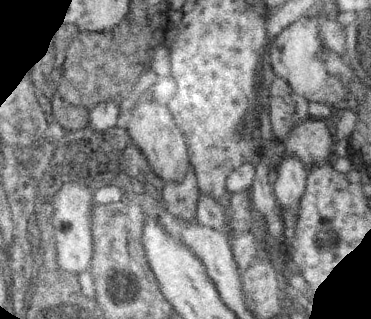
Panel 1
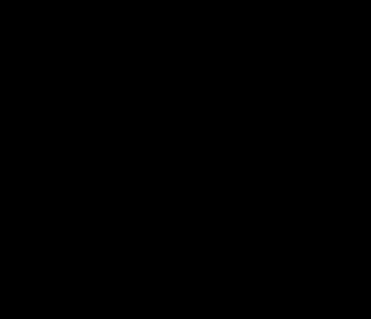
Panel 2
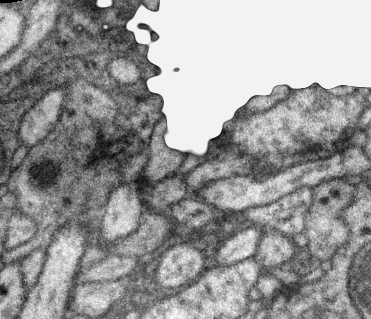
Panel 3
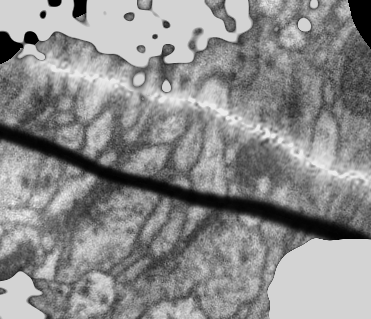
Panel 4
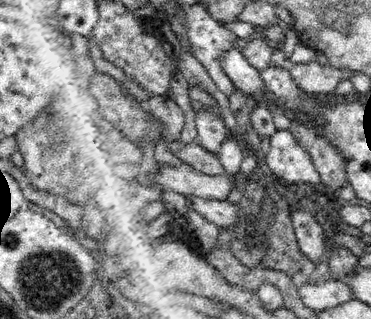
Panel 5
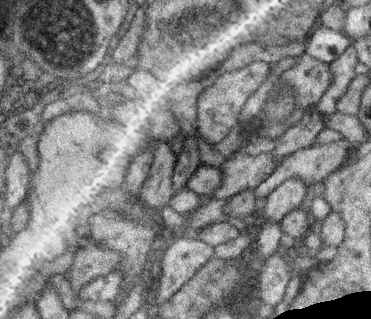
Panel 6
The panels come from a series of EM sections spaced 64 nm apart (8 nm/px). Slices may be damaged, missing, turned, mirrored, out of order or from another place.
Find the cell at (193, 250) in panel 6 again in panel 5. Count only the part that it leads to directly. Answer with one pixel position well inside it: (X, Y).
(288, 160)

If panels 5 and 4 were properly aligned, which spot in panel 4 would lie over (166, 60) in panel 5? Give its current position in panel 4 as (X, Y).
(114, 190)

